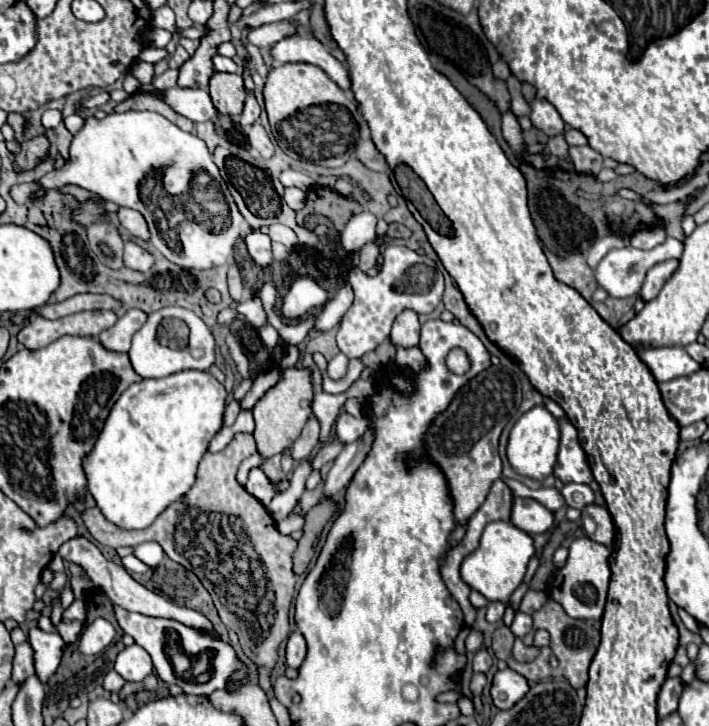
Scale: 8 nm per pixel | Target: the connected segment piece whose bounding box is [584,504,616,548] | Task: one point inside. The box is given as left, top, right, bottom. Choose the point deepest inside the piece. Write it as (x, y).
(605, 533)

